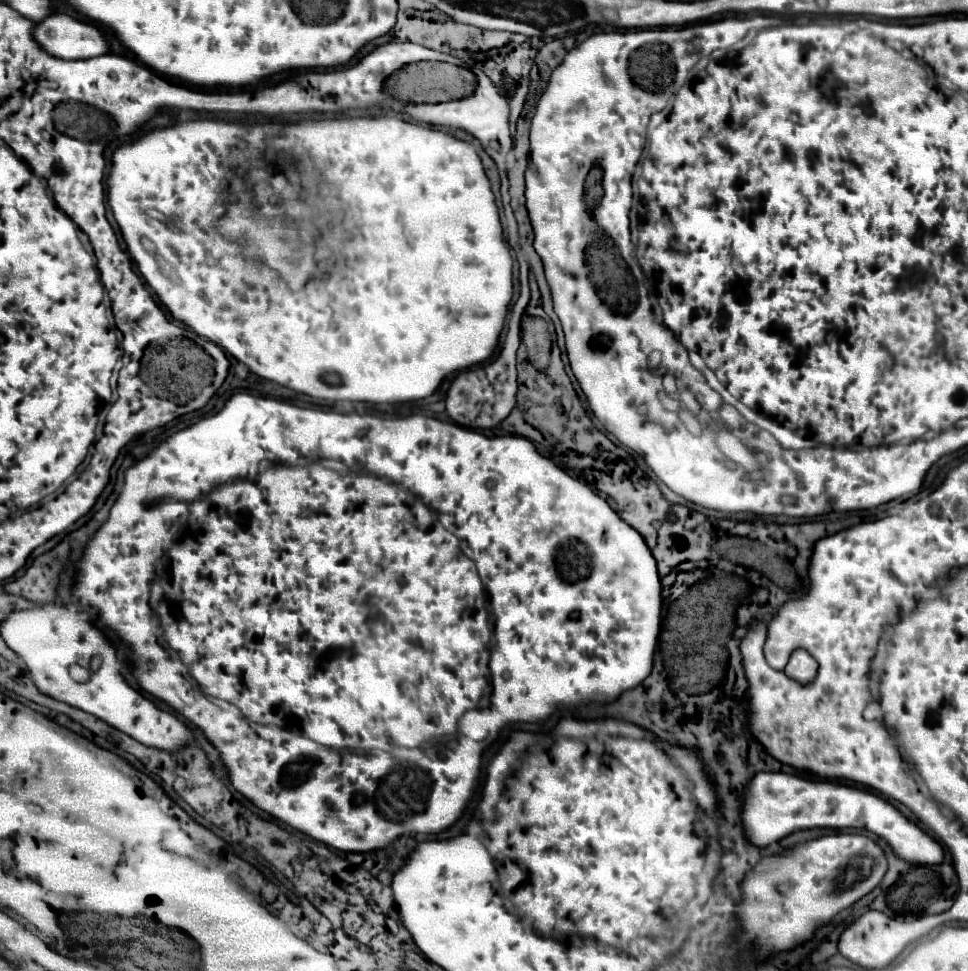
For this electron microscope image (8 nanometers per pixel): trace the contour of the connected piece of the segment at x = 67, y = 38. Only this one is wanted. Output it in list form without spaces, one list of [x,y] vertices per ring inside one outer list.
[[[66,14],[48,16],[34,26],[34,40],[54,58],[78,60],[102,56],[108,52],[102,32],[90,22]]]

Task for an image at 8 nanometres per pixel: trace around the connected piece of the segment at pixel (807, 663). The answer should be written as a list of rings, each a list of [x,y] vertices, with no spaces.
[[[796,650],[784,668],[784,674],[800,684],[810,684],[816,678],[816,660],[806,650]]]

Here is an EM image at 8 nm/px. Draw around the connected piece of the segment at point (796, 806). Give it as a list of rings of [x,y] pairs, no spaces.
[[[758,772],[750,780],[742,820],[746,838],[756,846],[774,844],[796,830],[808,828],[866,828],[884,838],[896,856],[910,864],[936,866],[944,860],[942,844],[926,834],[916,822],[908,820],[890,802],[868,790],[846,786],[834,780],[808,780],[784,772]]]

